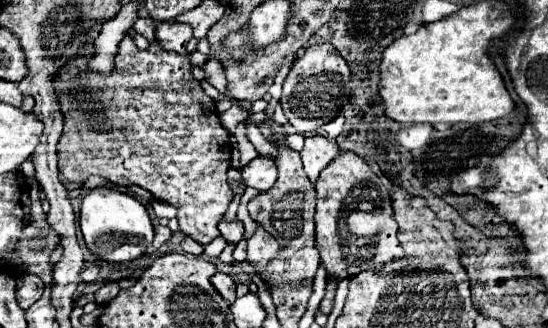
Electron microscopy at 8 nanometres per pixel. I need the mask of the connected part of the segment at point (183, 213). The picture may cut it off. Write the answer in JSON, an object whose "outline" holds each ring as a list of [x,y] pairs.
{"outline":[[[93,29],[89,31],[87,45],[81,53],[77,53],[77,59],[59,71],[59,83],[55,85],[65,117],[65,129],[57,145],[59,173],[67,181],[79,185],[83,185],[91,175],[101,175],[115,185],[139,185],[153,193],[153,197],[177,207],[181,233],[193,237],[201,245],[211,243],[219,235],[217,221],[225,215],[233,199],[227,183],[231,145],[229,133],[217,119],[213,99],[205,95],[199,81],[191,75],[189,57],[181,57],[159,47],[139,51],[133,39],[125,35],[115,57],[113,73],[109,77],[99,77],[93,75],[93,71],[87,71],[85,65],[85,61],[93,55],[91,47]]]}

